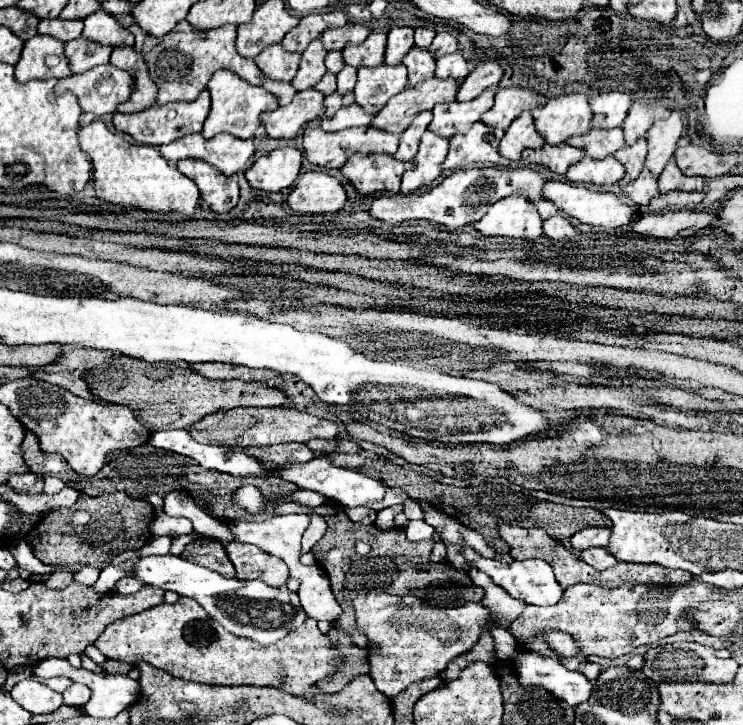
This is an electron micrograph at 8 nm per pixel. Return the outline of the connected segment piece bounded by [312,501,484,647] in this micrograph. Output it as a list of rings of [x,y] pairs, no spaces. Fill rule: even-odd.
[[[326,501],[324,507],[334,507],[336,513],[326,515],[328,529],[322,535],[322,539],[312,547],[312,553],[328,573],[334,597],[344,609],[338,621],[334,621],[334,627],[336,629],[342,627],[342,631],[346,631],[352,637],[356,647],[366,647],[368,643],[366,637],[360,637],[360,633],[354,627],[352,599],[358,593],[376,591],[376,593],[392,593],[392,595],[416,595],[434,607],[458,607],[458,605],[482,601],[484,589],[474,585],[468,575],[462,575],[450,563],[432,563],[430,559],[426,559],[428,567],[424,567],[424,557],[426,553],[430,555],[434,547],[434,539],[424,539],[414,543],[414,541],[408,541],[404,529],[398,529],[398,527],[390,529],[390,535],[382,535],[376,525],[350,521],[342,505]],[[330,527],[332,527],[332,547],[330,547]],[[360,539],[372,545],[372,551],[368,555],[356,555],[354,543]]]

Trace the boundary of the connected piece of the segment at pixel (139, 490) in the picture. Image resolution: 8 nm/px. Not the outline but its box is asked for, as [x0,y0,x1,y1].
[22,431,296,521]

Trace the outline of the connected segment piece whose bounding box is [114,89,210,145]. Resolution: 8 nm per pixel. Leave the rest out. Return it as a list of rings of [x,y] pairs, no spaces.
[[[204,89],[196,101],[176,101],[170,105],[154,103],[150,109],[138,113],[114,113],[114,127],[118,131],[132,135],[142,145],[162,145],[180,139],[184,135],[202,131],[208,111],[210,111],[210,91]]]

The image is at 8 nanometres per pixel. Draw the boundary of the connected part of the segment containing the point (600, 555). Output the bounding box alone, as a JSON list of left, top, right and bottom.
[580,547,618,571]

